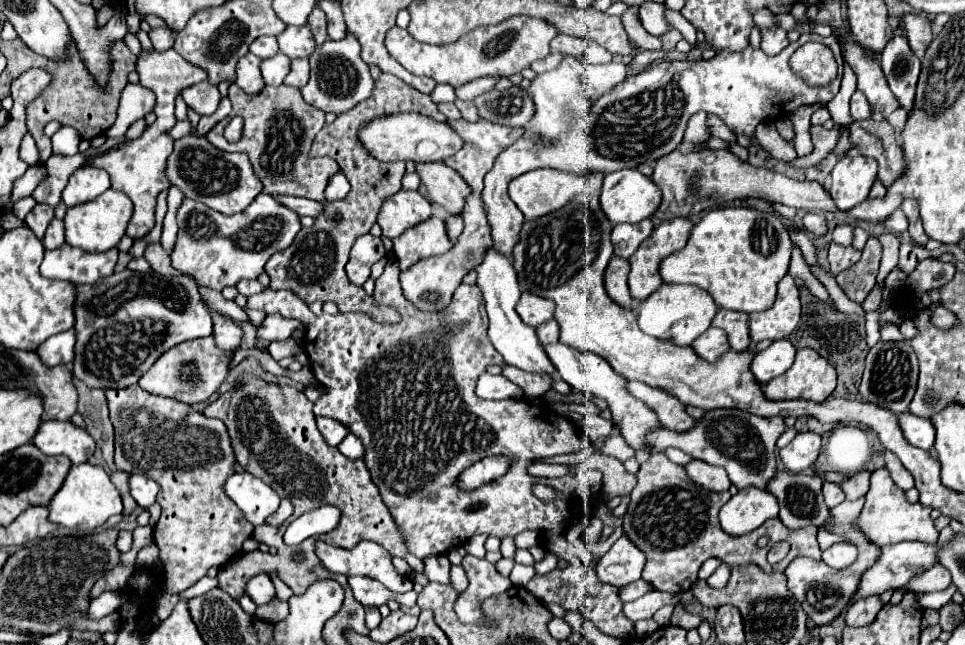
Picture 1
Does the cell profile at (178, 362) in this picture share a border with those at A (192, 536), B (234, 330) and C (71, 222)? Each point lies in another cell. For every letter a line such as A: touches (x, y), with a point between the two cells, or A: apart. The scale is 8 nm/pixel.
A: touches (162, 395)
B: touches (219, 348)
C: apart

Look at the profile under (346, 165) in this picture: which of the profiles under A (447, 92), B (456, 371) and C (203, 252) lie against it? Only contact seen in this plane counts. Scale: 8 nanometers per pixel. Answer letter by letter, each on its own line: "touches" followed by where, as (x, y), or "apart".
A: touches (432, 101)
B: touches (373, 318)
C: touches (281, 249)

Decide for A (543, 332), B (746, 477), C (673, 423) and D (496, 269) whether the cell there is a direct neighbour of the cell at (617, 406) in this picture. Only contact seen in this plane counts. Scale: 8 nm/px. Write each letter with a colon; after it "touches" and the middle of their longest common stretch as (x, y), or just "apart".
A: touches (550, 343)
B: touches (647, 440)
C: touches (644, 403)
D: touches (550, 360)

